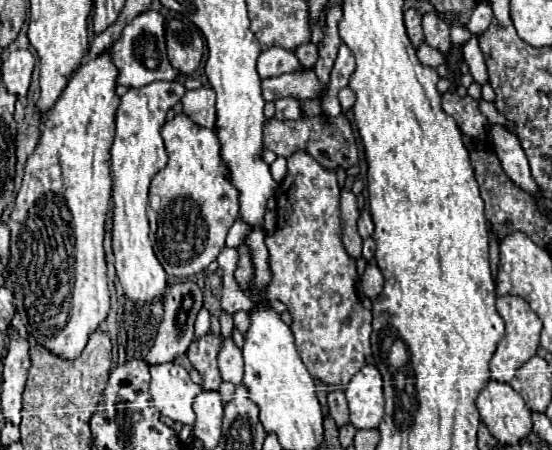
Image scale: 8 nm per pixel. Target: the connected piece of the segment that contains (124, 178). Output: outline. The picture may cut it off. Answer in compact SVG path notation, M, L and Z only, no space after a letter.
M152 82L148 86L130 88L122 98L116 112L116 136L110 148L112 170L112 202L114 202L114 226L112 244L116 256L116 276L124 288L124 294L142 304L156 304L166 292L168 276L154 256L148 240L148 186L150 180L166 168L168 156L160 130L166 122L168 110L180 102L186 88L180 82Z

